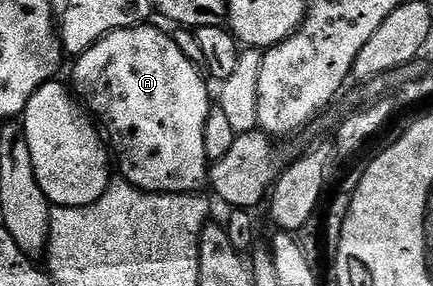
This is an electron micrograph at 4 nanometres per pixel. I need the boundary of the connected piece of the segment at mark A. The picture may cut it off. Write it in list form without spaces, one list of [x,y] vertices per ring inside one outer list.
[[[153,24],[116,30],[74,62],[72,89],[95,119],[124,181],[150,194],[192,194],[200,191],[204,182],[206,185],[211,174],[211,163],[203,148],[211,109],[209,90],[202,71],[179,52],[179,44],[172,36],[156,30]]]

